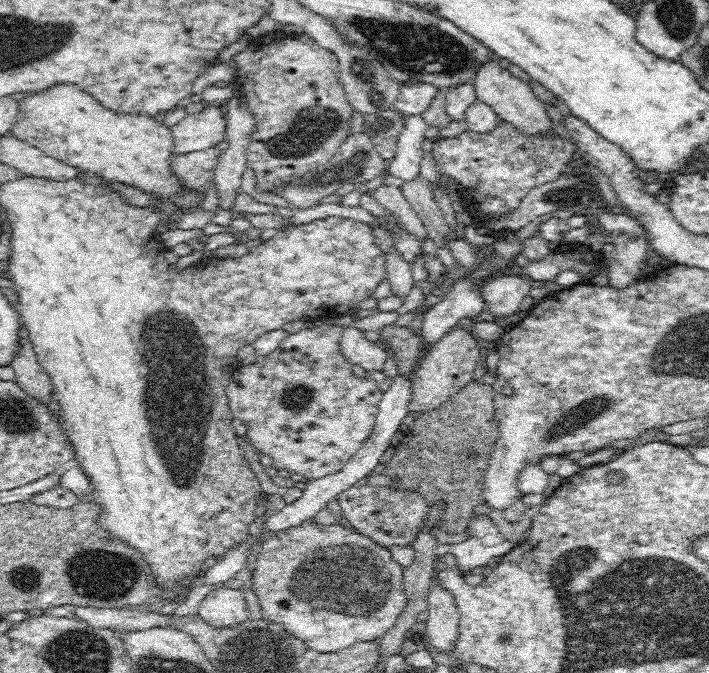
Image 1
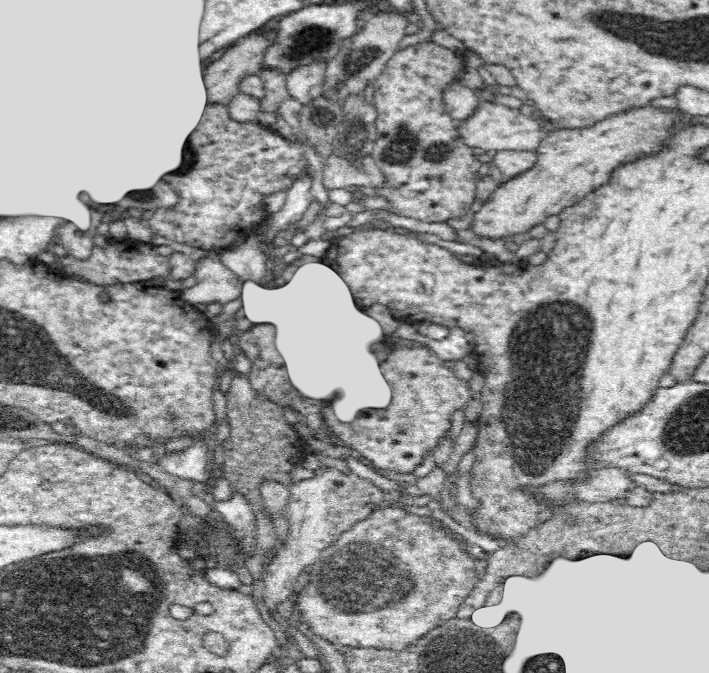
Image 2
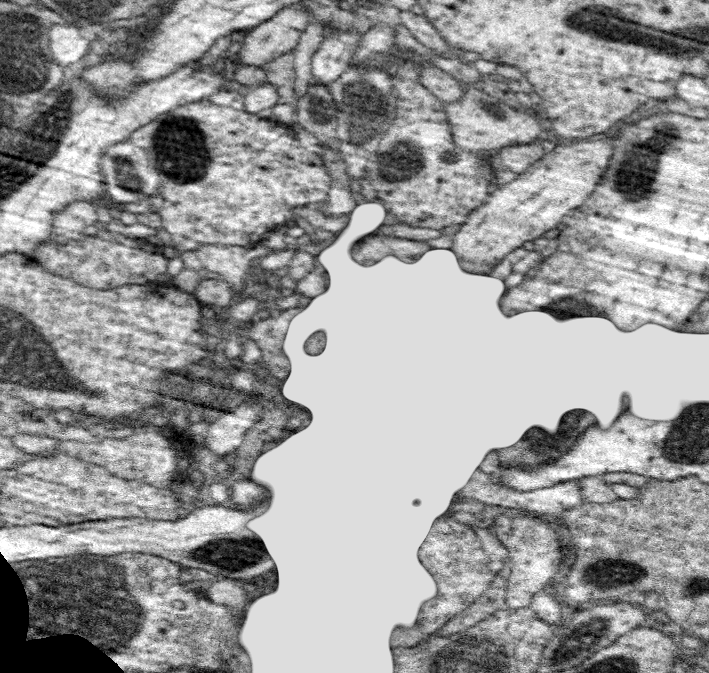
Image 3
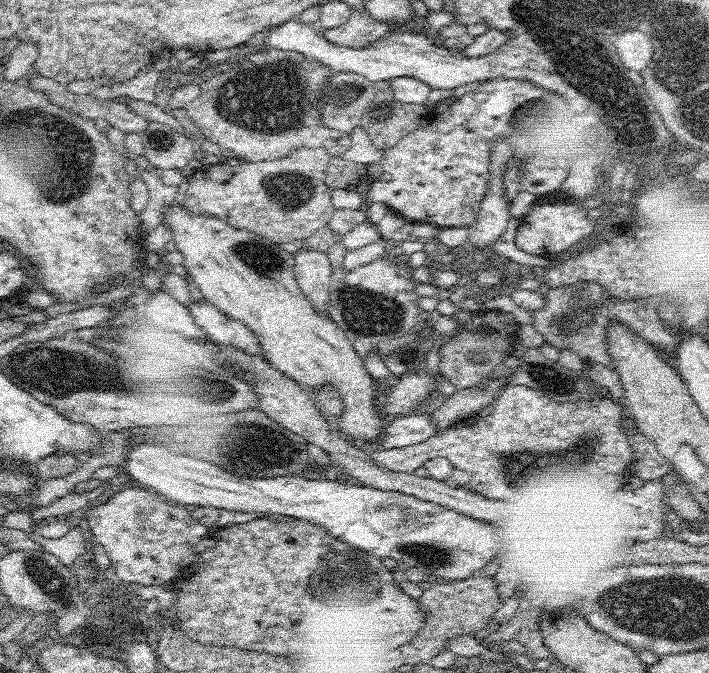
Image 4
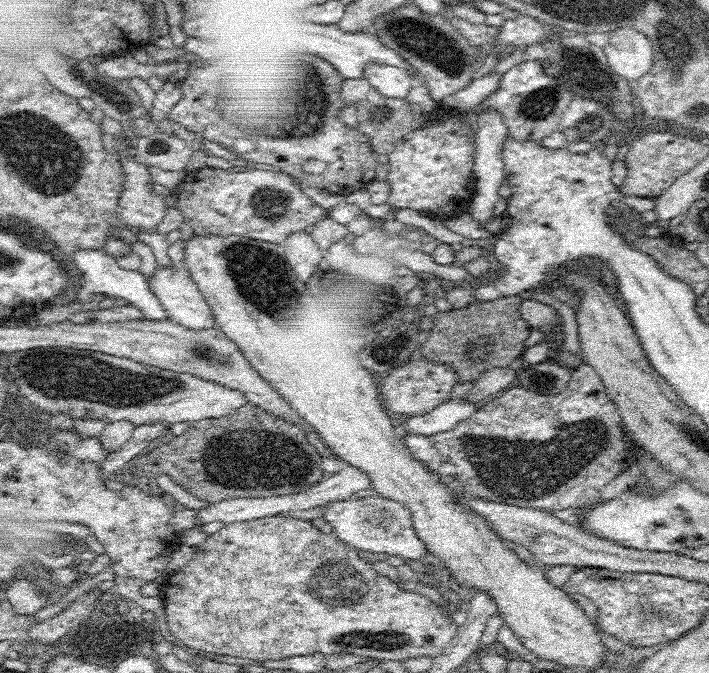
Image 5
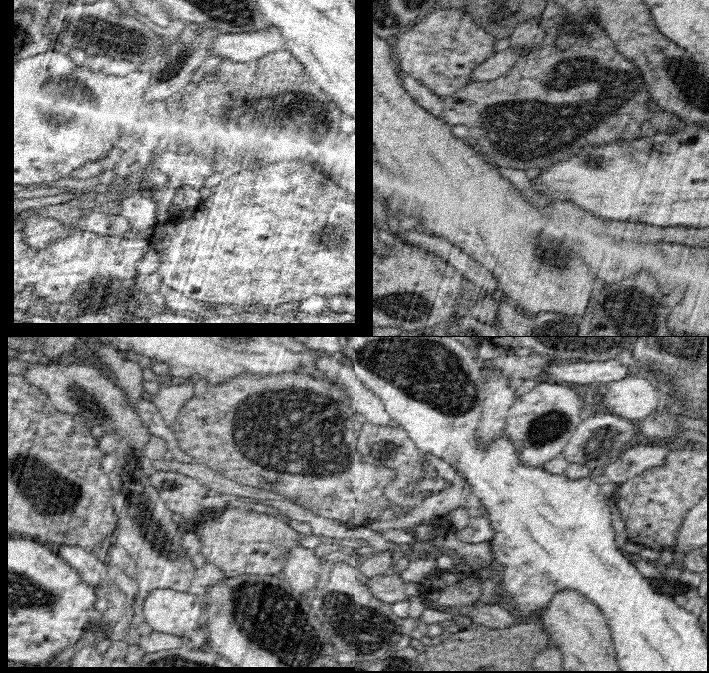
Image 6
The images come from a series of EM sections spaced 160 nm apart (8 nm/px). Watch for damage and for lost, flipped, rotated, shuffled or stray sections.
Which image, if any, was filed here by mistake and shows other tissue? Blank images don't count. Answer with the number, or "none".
none

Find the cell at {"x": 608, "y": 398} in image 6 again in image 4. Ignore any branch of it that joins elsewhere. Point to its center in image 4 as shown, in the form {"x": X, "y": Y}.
{"x": 634, "y": 49}

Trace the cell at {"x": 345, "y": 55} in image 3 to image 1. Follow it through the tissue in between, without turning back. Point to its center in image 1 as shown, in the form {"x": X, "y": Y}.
{"x": 413, "y": 100}

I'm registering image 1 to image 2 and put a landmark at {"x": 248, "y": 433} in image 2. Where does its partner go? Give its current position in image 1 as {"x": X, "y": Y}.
{"x": 460, "y": 433}

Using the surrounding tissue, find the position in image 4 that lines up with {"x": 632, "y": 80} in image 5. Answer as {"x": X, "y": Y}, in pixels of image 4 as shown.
{"x": 632, "y": 80}

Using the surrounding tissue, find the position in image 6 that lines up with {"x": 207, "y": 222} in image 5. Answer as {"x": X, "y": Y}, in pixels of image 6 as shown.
{"x": 220, "y": 554}

